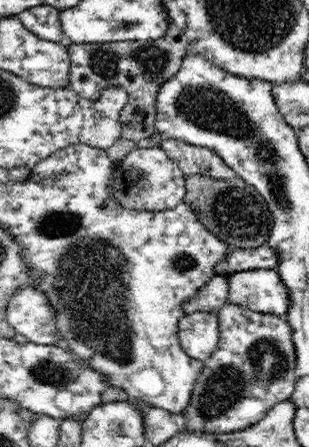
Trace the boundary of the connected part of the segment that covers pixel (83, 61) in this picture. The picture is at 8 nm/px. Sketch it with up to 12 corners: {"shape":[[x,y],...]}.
{"shape":[[161,39],[67,44],[70,87],[95,102],[121,87],[122,137],[153,136],[157,96],[189,54]]}

